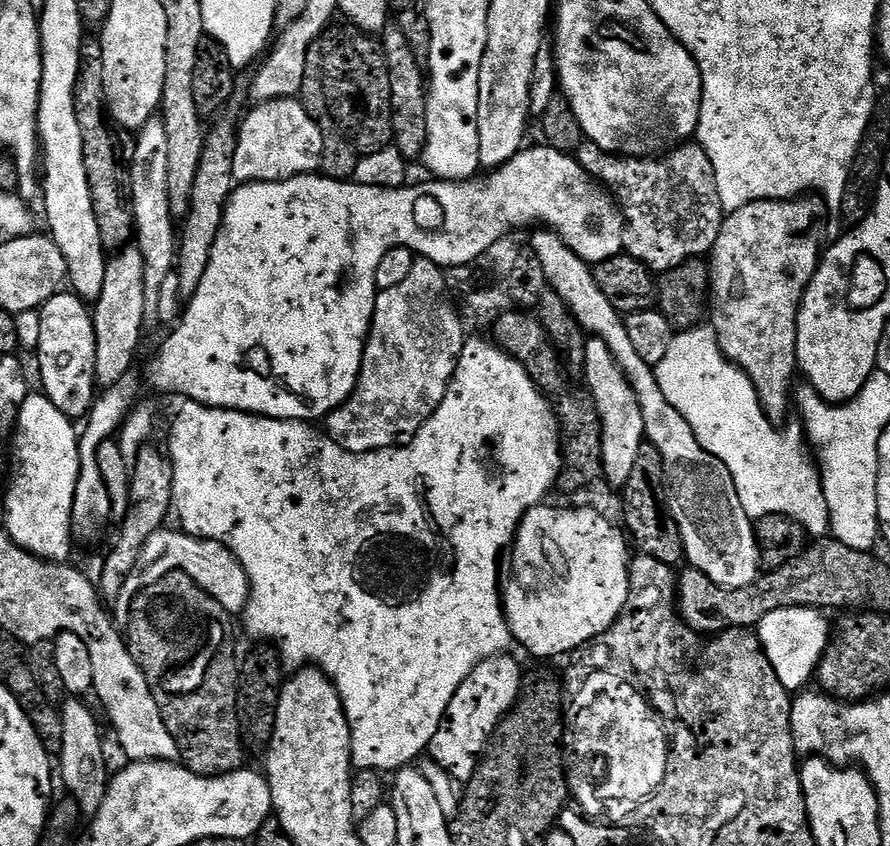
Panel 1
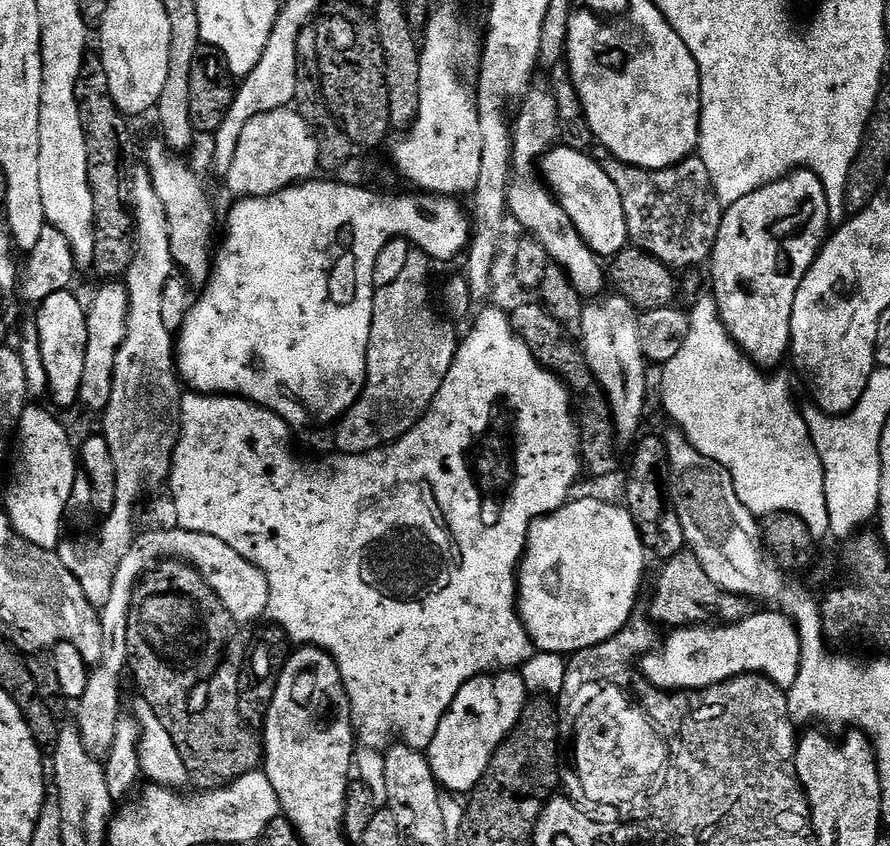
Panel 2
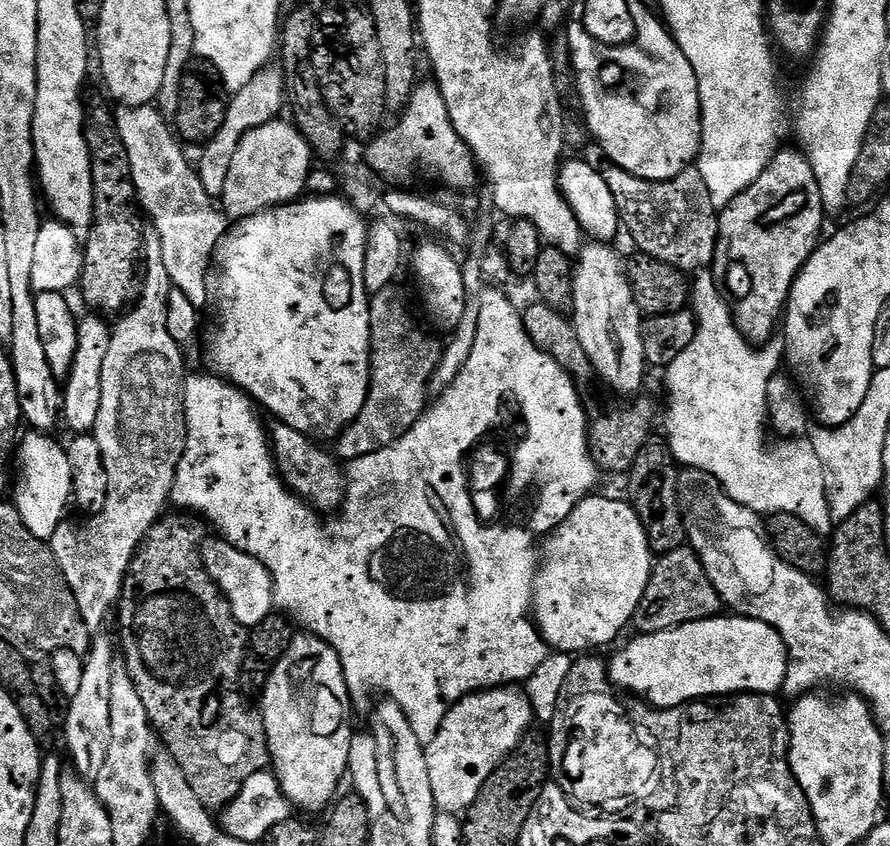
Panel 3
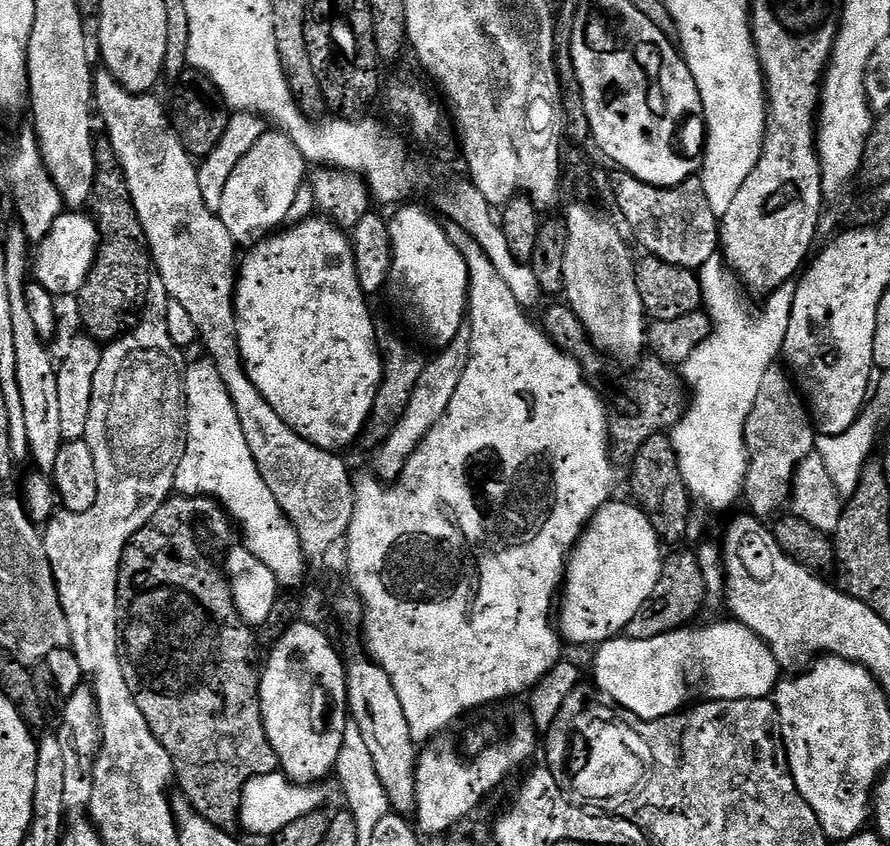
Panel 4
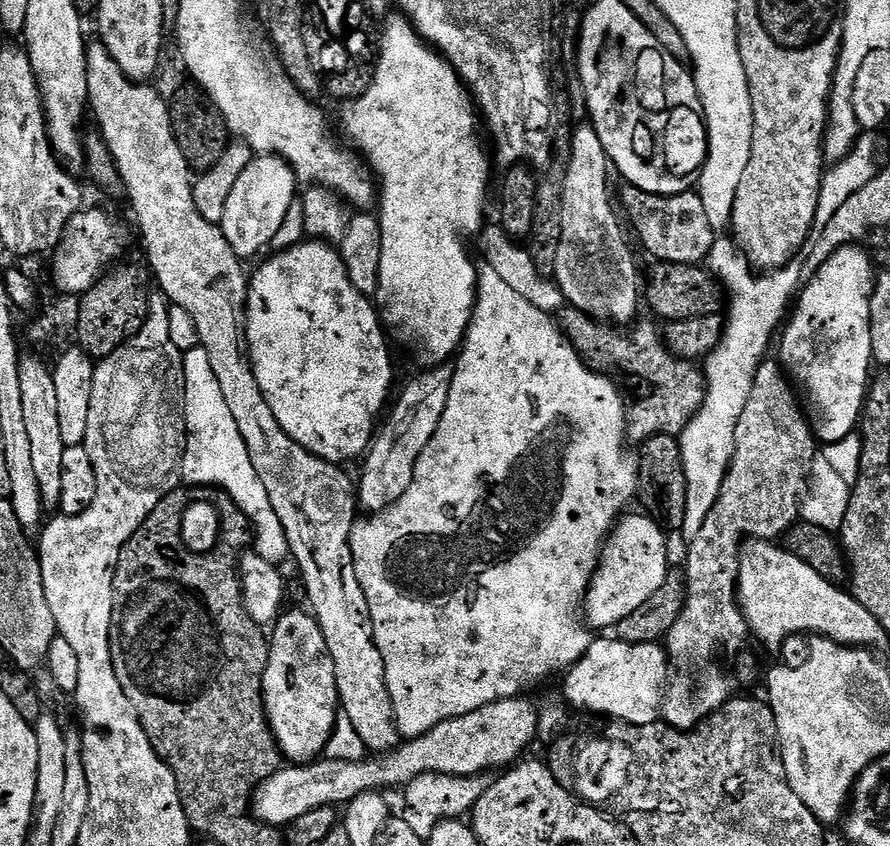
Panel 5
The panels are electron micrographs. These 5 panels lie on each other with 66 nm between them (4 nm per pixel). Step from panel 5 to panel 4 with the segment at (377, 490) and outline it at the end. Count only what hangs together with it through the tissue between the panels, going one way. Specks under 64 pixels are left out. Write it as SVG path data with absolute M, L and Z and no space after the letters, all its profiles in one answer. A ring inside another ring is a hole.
M465 326L460 333L444 348L439 349L432 360L425 363L418 383L414 386L414 393L407 403L406 412L400 419L400 424L394 428L391 434L379 445L375 451L377 477L384 482L395 482L404 472L408 458L412 456L417 446L441 421L442 416L449 409L450 398L454 398L454 390L458 390L458 382L462 382L462 374L466 374L466 362L470 362L470 350L472 349L472 330Z

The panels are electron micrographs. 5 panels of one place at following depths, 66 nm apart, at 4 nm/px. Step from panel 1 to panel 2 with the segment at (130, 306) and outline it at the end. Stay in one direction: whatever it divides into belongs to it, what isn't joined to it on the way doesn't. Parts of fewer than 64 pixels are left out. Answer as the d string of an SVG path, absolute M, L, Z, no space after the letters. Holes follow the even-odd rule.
M106 282L96 292L92 305L87 305L89 341L86 342L85 373L82 374L79 403L85 404L90 411L96 414L103 413L105 406L110 402L112 393L112 375L114 362L122 342L126 338L128 325L128 290L123 283Z

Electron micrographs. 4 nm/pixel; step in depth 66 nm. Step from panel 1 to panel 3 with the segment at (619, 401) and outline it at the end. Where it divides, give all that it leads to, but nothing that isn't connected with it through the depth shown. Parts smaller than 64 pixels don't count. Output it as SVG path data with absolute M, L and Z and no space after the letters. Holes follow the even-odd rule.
M588 242L580 249L574 264L574 302L570 319L597 376L611 391L613 388L621 392L616 393L621 397L632 398L644 384L643 330L646 320L628 281L625 257L620 257L612 247L608 242Z

